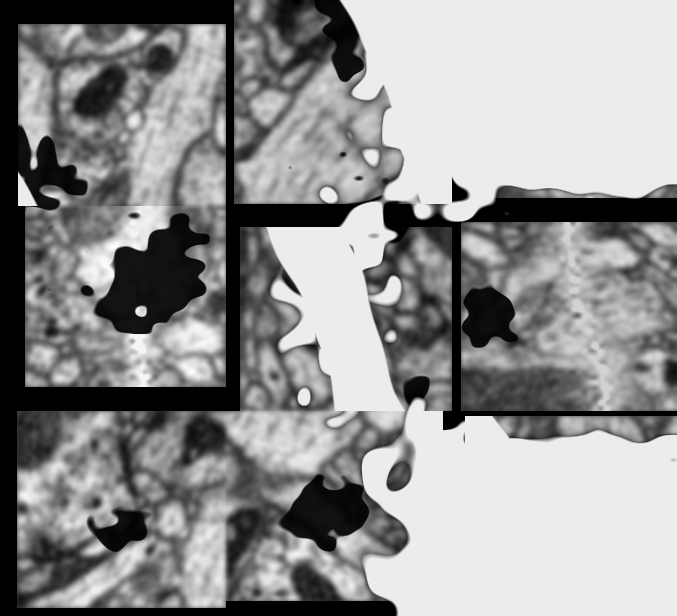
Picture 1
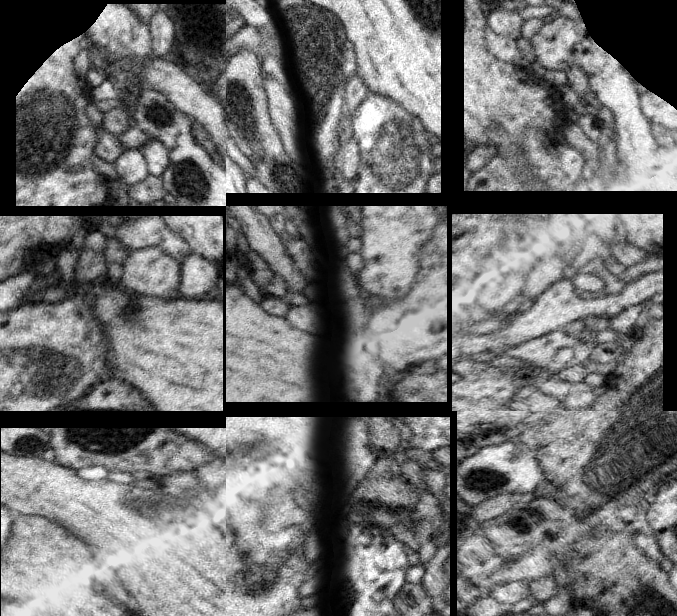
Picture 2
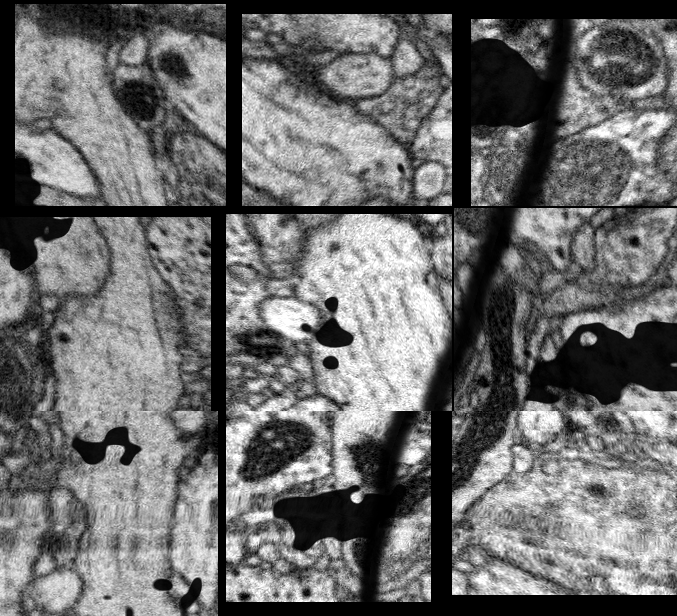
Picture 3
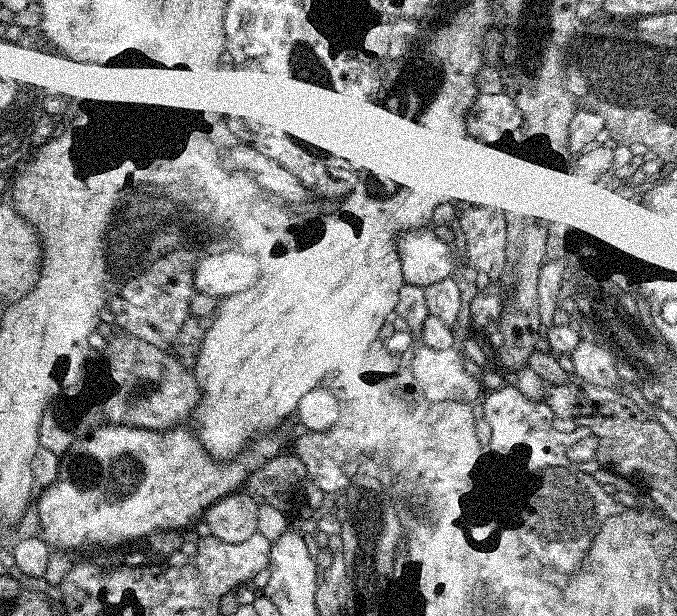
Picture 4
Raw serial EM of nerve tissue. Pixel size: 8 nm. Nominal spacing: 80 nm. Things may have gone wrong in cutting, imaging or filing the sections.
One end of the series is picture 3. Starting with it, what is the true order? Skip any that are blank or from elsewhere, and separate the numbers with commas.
3, 4, 1, 2

